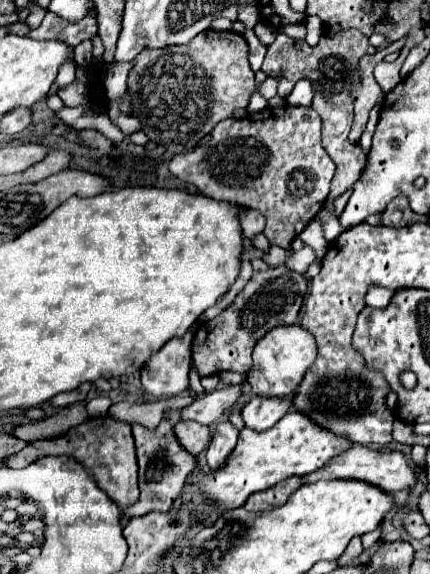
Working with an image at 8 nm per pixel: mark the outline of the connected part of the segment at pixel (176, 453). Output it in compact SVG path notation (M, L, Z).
M163 418L161 424L155 430L149 430L141 424L133 424L133 438L135 438L135 448L137 448L137 462L139 462L139 490L141 498L133 510L127 510L125 516L141 516L151 510L169 510L175 498L181 494L187 476L197 468L197 458L189 454L177 440L173 424Z

